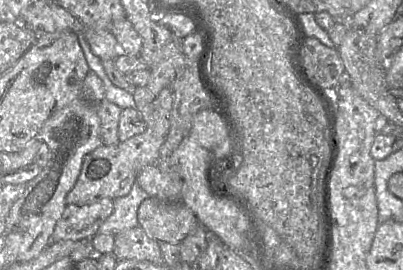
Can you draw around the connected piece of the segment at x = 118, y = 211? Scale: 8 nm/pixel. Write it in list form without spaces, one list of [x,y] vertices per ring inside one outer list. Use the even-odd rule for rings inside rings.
[[[135,182],[128,195],[114,199],[114,211],[100,226],[98,233],[113,234],[138,227],[138,209],[140,204],[150,198],[140,185]]]

